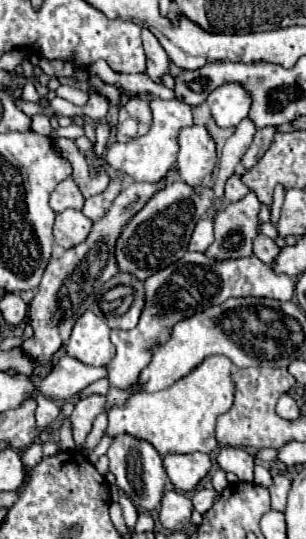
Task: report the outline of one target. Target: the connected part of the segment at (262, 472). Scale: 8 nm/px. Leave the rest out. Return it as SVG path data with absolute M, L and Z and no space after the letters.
M259 464L254 467L254 483L264 487L269 487L272 484L270 472Z

